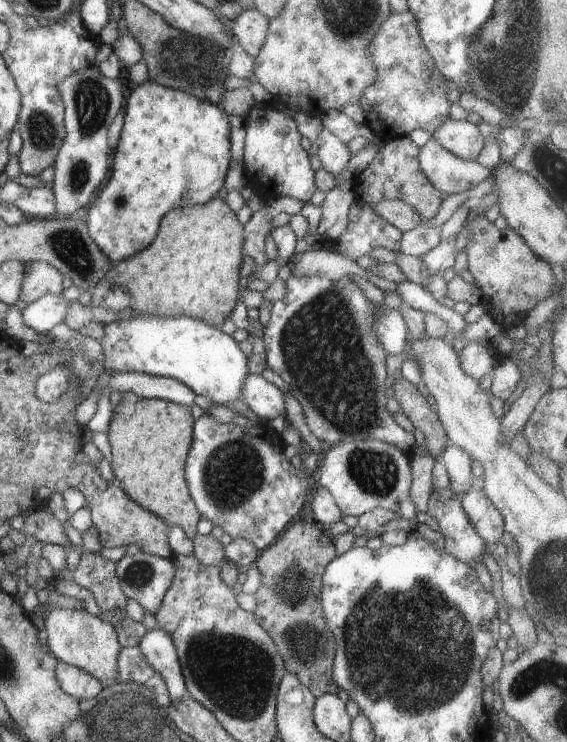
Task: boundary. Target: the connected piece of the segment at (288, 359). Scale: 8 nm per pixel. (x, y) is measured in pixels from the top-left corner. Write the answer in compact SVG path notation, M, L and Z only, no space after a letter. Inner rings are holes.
M344 275L338 280L330 280L326 276L291 276L287 288L286 296L273 302L270 321L263 328L265 360L266 365L290 385L291 394L302 404L310 432L327 448L346 440L374 438L394 444L402 452L412 453L417 447L414 436L402 429L386 408L390 394L386 388L387 354L374 330L376 302L364 294L351 275Z

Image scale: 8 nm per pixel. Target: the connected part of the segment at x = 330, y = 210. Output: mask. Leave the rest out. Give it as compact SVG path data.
M337 180L336 186L326 193L322 204L322 216L317 226L317 233L324 242L334 243L348 228L350 207L357 201L356 193L352 192L351 180Z

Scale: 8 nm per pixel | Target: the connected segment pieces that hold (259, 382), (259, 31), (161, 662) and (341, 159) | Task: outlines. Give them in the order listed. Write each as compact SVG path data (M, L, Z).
M248 373L240 398L248 408L273 424L280 416L285 416L285 396L283 392L262 376Z
M258 9L244 10L232 25L232 32L238 38L240 46L252 58L260 52L268 38L269 18Z
M154 628L150 632L146 631L139 647L144 656L144 662L148 662L152 670L156 670L164 678L171 702L188 698L190 695L187 692L180 662L178 662L178 650L172 638L164 630Z
M326 129L322 130L316 142L318 144L316 156L321 162L321 168L335 175L340 174L353 157L350 148L336 134Z

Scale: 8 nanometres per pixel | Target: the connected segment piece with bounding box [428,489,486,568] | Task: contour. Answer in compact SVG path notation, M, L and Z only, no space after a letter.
M433 489L429 497L428 513L438 522L438 532L445 538L443 549L448 554L454 556L456 560L472 566L472 568L476 566L477 562L484 562L485 542L478 536L478 532L474 530L474 525L468 520L461 501L456 500L456 498L440 498L437 489Z

